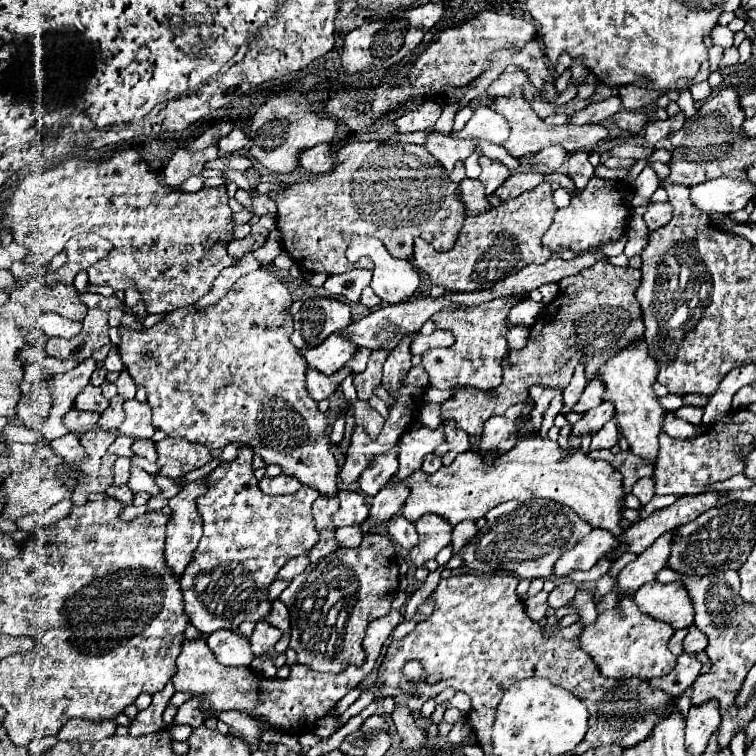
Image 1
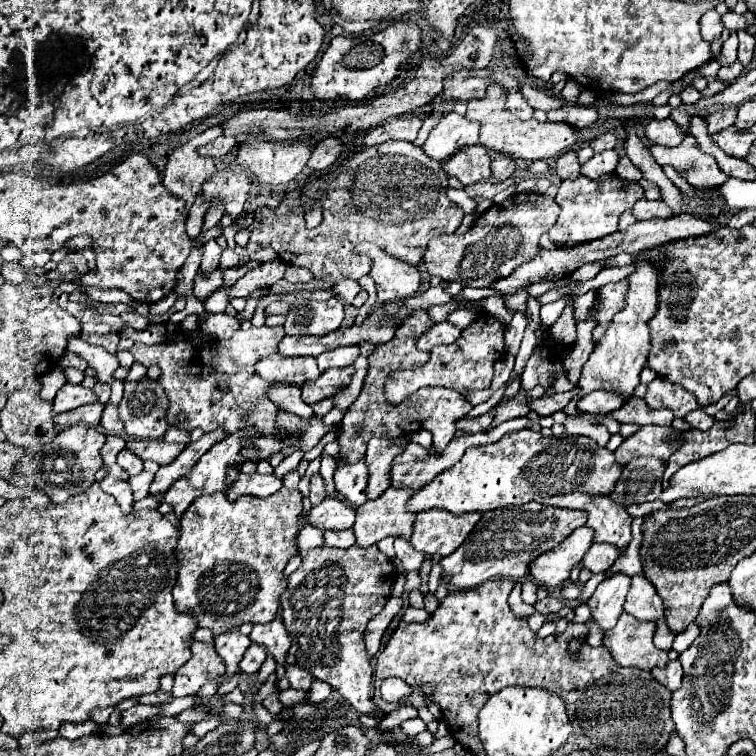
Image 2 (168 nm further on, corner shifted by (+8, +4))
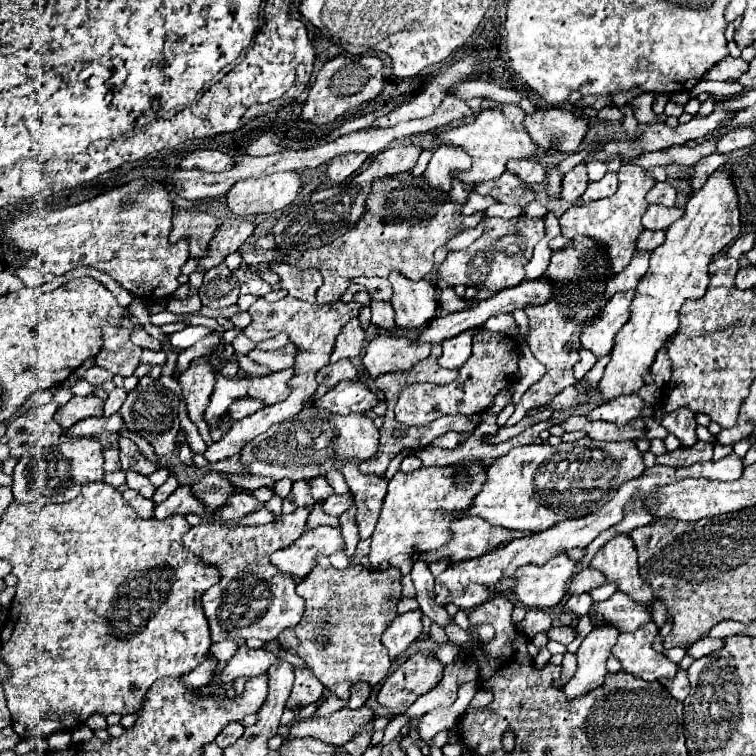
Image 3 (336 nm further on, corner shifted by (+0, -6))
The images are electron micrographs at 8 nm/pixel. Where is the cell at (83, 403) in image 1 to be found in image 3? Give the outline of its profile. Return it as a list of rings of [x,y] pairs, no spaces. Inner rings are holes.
[[[73,396],[65,406],[59,406],[55,412],[57,424],[61,424],[65,430],[77,424],[79,420],[91,418],[91,416],[103,416],[103,400],[97,396]]]

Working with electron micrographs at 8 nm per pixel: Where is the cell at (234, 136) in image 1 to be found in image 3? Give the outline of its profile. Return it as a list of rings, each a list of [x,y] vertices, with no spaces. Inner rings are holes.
[[[193,150],[179,162],[181,170],[207,170],[207,172],[225,172],[233,168],[233,158],[219,150]]]

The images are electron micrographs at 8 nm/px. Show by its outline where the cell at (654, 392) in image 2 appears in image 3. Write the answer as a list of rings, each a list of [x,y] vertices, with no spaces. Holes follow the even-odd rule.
[[[679,408],[671,414],[665,414],[661,418],[661,426],[679,438],[681,448],[691,448],[697,442],[697,436],[695,436],[697,422],[689,408]]]

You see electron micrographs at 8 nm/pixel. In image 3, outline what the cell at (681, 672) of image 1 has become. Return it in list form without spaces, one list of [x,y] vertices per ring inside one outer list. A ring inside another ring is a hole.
[[[679,670],[673,680],[659,680],[659,682],[661,682],[661,684],[667,688],[667,692],[669,692],[675,700],[679,700],[679,702],[683,702],[685,696],[689,694],[689,678],[687,678],[687,672],[685,672],[685,670]]]

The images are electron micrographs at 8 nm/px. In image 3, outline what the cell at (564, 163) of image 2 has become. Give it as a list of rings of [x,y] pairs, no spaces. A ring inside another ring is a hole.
[[[577,164],[571,172],[565,174],[563,178],[563,188],[561,188],[561,198],[567,202],[575,202],[587,188],[589,178],[587,178],[587,168],[585,164]]]

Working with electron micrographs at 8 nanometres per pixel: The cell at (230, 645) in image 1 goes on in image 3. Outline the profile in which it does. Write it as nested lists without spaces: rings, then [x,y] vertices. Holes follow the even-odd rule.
[[[239,646],[237,654],[229,660],[225,672],[221,674],[221,678],[237,678],[237,676],[259,676],[259,674],[267,674],[267,670],[273,666],[273,654],[265,652],[265,648],[259,650],[251,650],[247,646]]]

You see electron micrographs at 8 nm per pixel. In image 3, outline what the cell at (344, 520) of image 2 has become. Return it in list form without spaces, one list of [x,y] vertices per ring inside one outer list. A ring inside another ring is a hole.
[[[317,526],[315,530],[305,532],[289,548],[277,550],[271,556],[271,560],[283,574],[289,574],[295,582],[301,582],[305,576],[309,576],[311,568],[317,564],[315,558],[319,554],[331,556],[333,552],[339,552],[343,548],[345,544],[339,528]]]

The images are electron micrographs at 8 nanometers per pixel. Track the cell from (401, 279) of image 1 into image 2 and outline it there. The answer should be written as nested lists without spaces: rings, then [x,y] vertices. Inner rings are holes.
[[[371,242],[357,244],[357,250],[373,260],[369,276],[375,282],[379,302],[403,300],[419,290],[421,276],[415,266],[385,254],[381,248],[373,246]]]

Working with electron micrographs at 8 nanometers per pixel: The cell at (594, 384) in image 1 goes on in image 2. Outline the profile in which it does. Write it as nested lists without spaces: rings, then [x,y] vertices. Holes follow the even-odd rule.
[[[575,386],[573,390],[569,392],[563,392],[563,394],[547,394],[547,396],[541,396],[537,400],[531,400],[529,408],[541,416],[551,416],[555,414],[557,410],[563,410],[577,394],[579,394],[579,386]]]

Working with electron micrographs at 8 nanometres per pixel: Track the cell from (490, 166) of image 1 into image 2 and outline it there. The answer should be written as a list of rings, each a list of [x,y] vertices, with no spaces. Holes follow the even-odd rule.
[[[489,152],[489,158],[491,158],[491,178],[487,182],[503,182],[509,176],[513,176],[517,168],[513,158],[497,154],[497,152]]]

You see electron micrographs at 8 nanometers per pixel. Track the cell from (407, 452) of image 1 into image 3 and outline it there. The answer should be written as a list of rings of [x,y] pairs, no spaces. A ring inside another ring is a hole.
[[[345,464],[343,476],[353,492],[353,500],[357,504],[357,528],[359,528],[359,540],[365,540],[373,534],[377,516],[381,512],[381,504],[385,498],[387,480],[373,476],[373,474],[361,474],[357,466]]]

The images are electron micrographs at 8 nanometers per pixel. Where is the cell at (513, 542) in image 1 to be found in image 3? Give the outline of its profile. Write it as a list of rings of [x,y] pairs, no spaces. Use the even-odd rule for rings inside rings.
[[[731,452],[729,456],[717,460],[717,462],[705,462],[705,464],[693,464],[689,468],[681,468],[681,470],[675,470],[675,468],[669,468],[669,466],[659,466],[655,464],[653,468],[647,468],[643,472],[643,476],[635,478],[635,480],[629,480],[625,482],[615,498],[611,498],[601,510],[589,514],[589,516],[583,516],[583,518],[573,518],[573,520],[565,520],[565,522],[559,522],[555,524],[553,528],[549,530],[543,530],[543,532],[535,532],[533,536],[527,536],[527,538],[519,538],[519,540],[513,540],[511,544],[507,544],[505,548],[501,550],[495,550],[491,554],[485,554],[481,558],[475,558],[475,560],[465,560],[465,562],[457,562],[457,564],[451,564],[443,574],[439,574],[435,578],[435,604],[439,606],[447,606],[447,604],[455,604],[459,606],[461,610],[471,610],[479,604],[483,604],[485,600],[491,598],[491,594],[503,594],[507,592],[507,588],[511,588],[515,582],[511,578],[511,574],[519,568],[519,566],[525,566],[525,564],[545,564],[549,558],[565,552],[567,548],[585,548],[589,546],[603,530],[611,528],[613,524],[617,524],[621,518],[623,518],[623,508],[625,504],[631,500],[631,496],[635,496],[637,492],[641,494],[641,498],[649,496],[651,492],[657,490],[657,486],[665,486],[665,484],[673,484],[677,480],[683,480],[683,478],[709,478],[709,480],[723,480],[723,482],[731,482],[731,480],[739,480],[743,476],[743,458],[739,458],[735,452]]]

